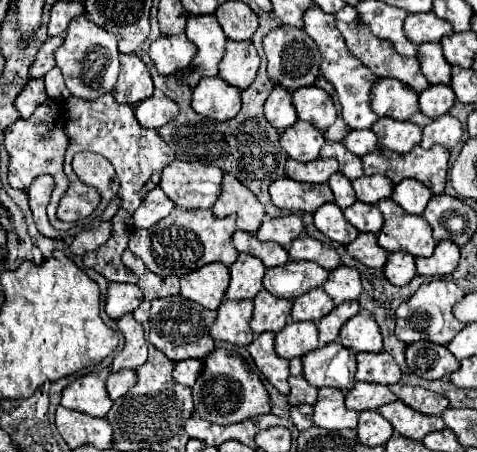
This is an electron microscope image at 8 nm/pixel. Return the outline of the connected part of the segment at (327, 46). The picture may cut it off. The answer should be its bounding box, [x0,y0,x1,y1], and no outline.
[305,6,379,130]

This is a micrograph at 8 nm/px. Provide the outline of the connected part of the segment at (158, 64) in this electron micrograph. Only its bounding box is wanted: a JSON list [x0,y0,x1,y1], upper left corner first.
[149,34,197,76]

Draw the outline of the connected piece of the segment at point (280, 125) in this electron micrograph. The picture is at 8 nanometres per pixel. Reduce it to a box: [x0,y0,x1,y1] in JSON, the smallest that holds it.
[265,86,297,132]

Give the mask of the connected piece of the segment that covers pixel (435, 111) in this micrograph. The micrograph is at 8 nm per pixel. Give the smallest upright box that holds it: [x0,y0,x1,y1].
[419,84,455,118]

